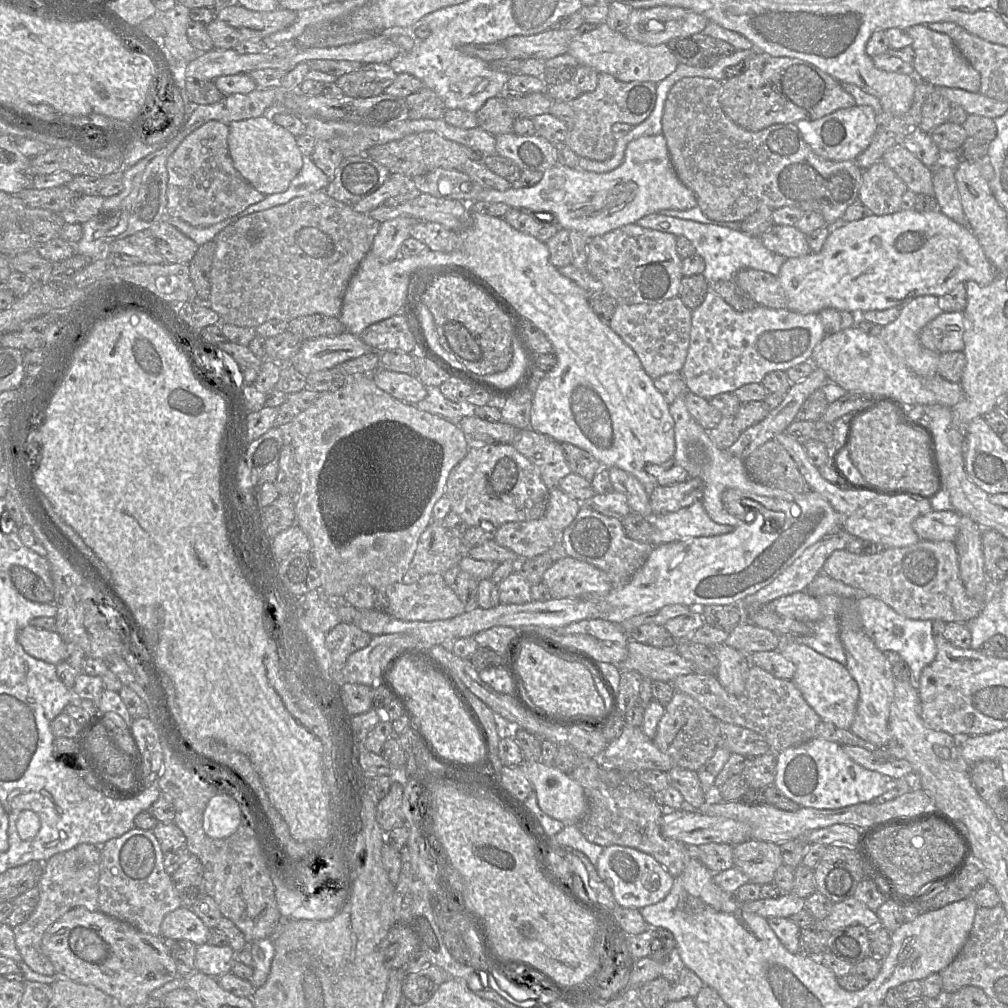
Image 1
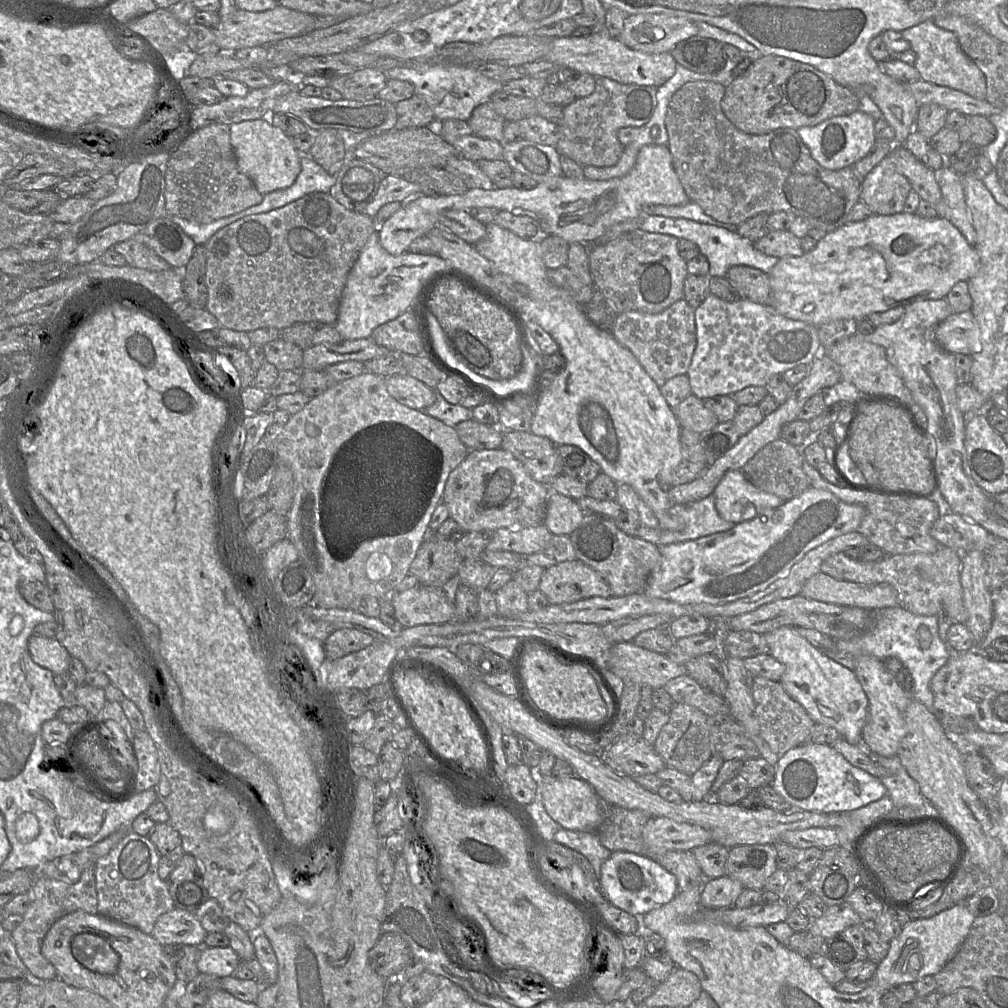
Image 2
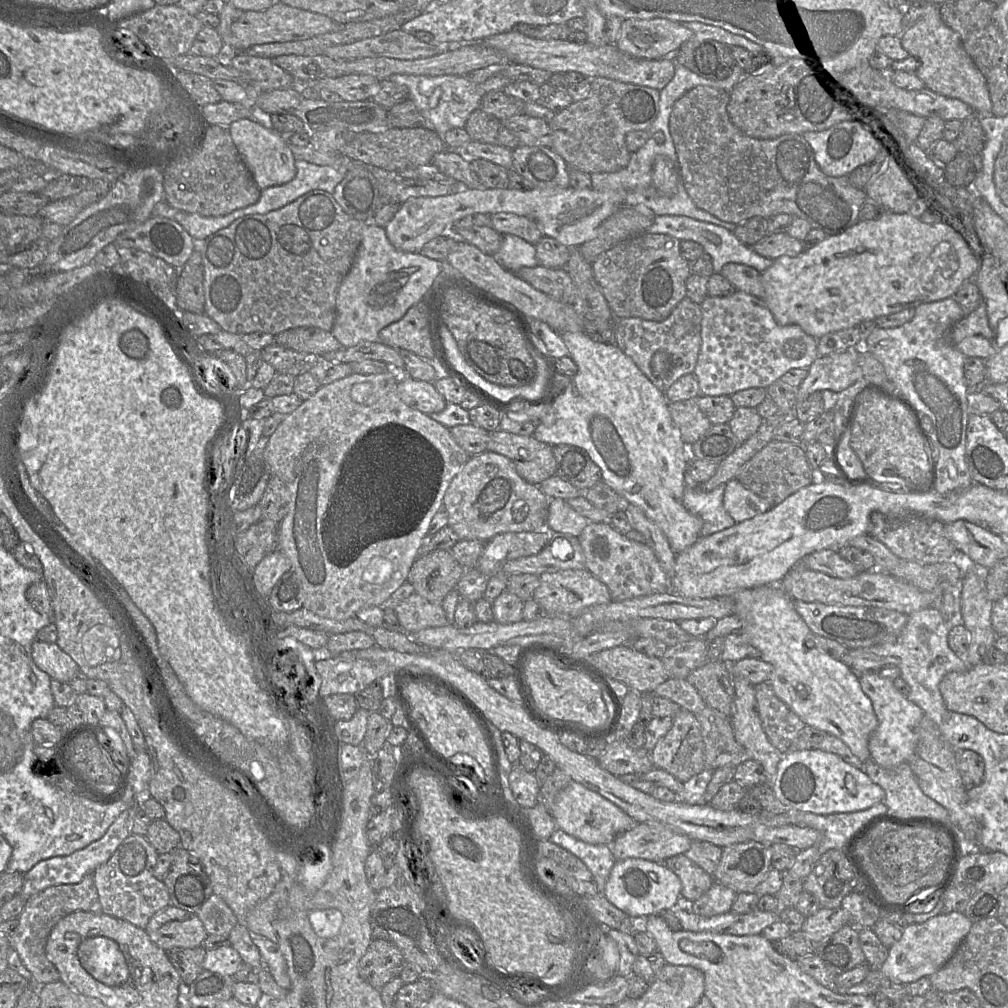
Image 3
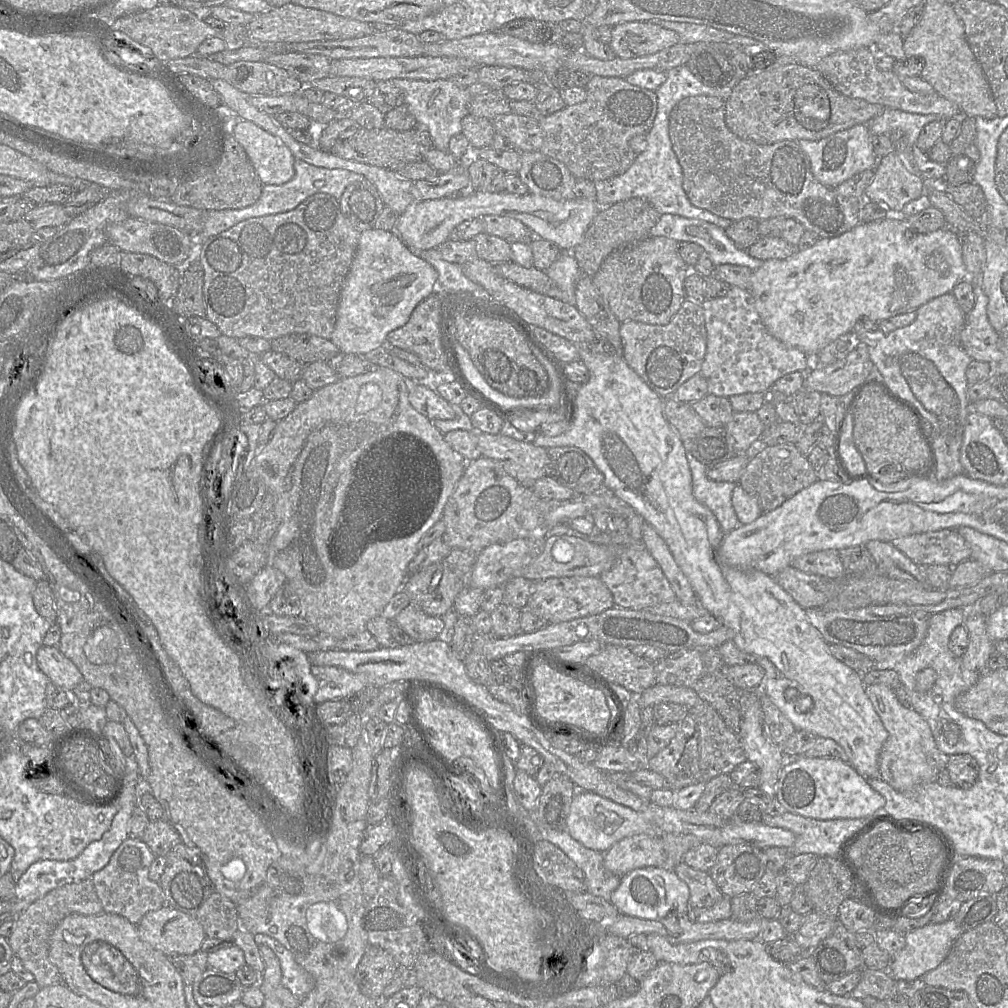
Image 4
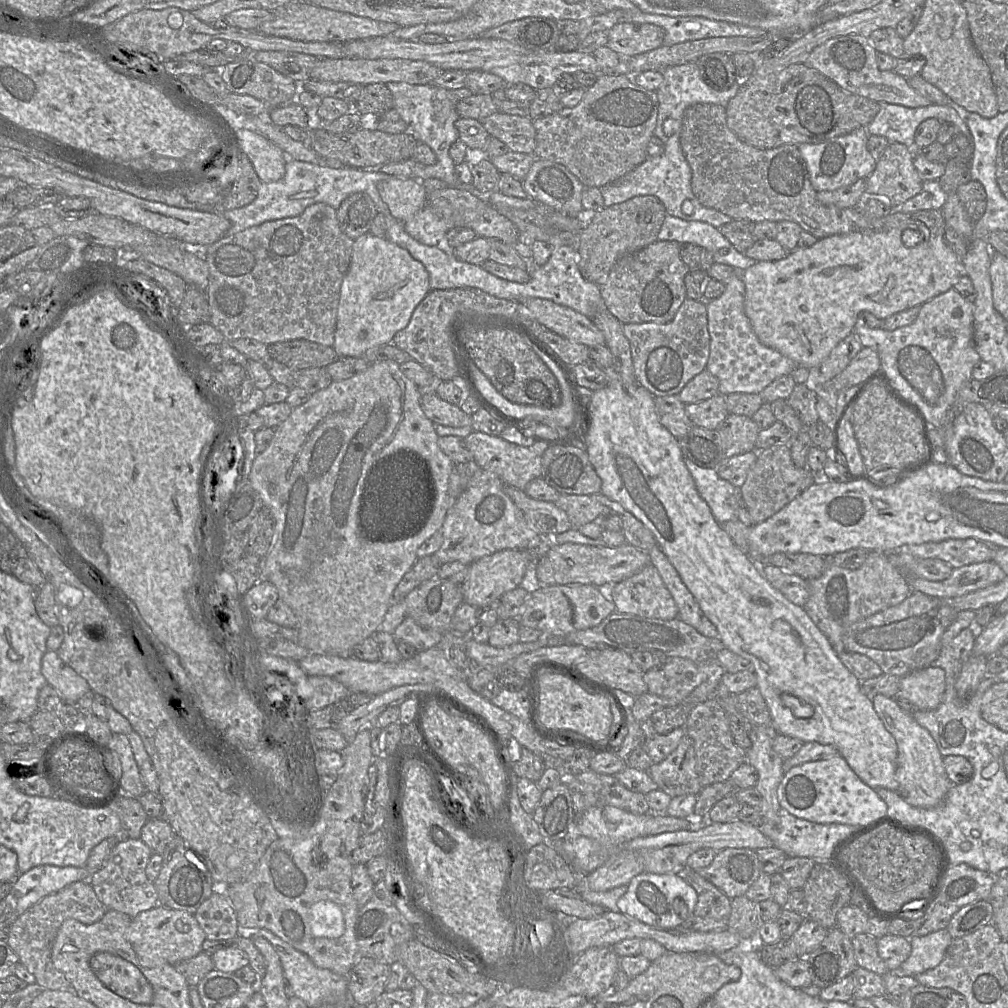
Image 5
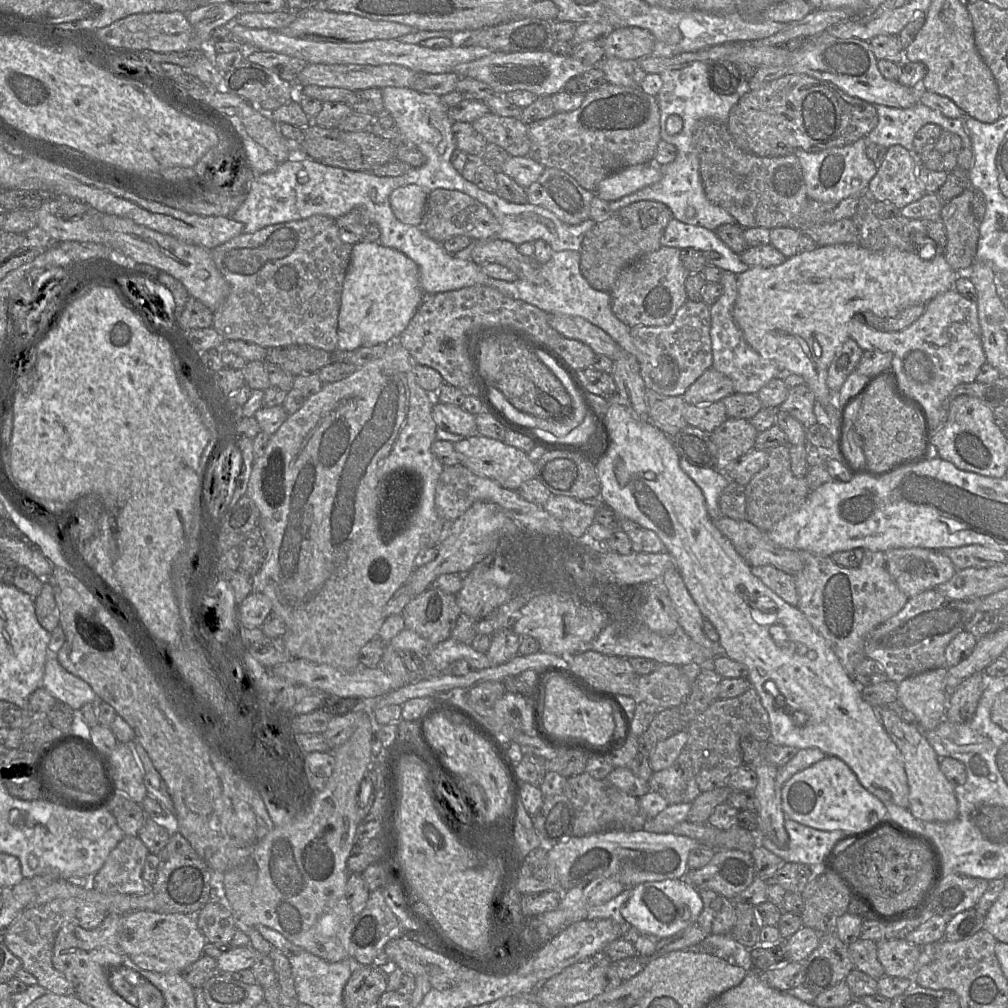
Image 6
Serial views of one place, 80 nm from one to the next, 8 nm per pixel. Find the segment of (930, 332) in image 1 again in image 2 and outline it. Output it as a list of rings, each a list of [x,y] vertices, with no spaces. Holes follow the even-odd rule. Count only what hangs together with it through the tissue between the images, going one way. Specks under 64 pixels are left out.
[[[971,312],[953,313],[935,332],[937,344],[951,354],[973,355],[982,350],[980,328]]]

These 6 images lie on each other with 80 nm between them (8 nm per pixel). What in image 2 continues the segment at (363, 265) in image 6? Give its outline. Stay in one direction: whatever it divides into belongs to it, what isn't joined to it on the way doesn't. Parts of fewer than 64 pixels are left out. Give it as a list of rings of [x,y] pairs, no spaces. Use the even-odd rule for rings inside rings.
[[[378,231],[373,232],[350,270],[342,291],[335,322],[342,339],[369,338],[376,327],[410,310],[421,300],[434,278],[449,266],[449,261],[436,254],[423,255],[406,251],[393,256],[380,244]]]

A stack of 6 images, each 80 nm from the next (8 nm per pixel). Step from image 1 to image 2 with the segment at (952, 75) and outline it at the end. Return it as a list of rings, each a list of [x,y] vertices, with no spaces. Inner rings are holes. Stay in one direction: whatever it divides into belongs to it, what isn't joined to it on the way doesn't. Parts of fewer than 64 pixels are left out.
[[[929,19],[901,32],[916,53],[914,67],[923,81],[949,87],[976,99],[986,99],[986,78],[978,66],[961,49],[957,36]]]

